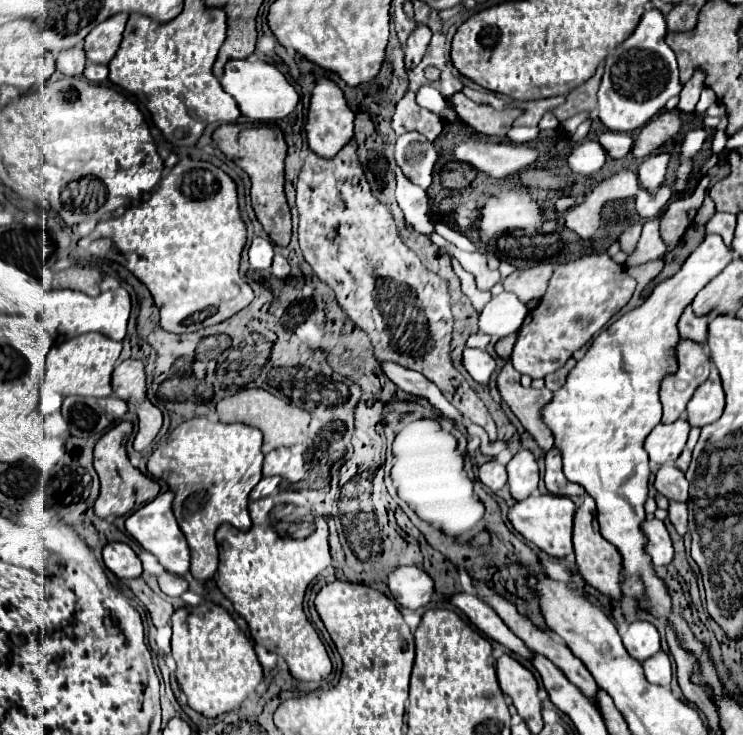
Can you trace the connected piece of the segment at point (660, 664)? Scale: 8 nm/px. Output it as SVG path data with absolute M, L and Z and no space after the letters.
M659 650L655 656L647 658L643 662L643 668L645 668L645 678L651 684L659 684L659 686L671 684L671 662L663 650Z

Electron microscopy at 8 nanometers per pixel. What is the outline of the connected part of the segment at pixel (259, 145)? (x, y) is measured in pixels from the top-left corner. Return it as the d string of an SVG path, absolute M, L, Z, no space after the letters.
M223 124L213 132L213 140L219 150L243 168L253 182L253 210L263 230L277 246L287 246L291 240L291 214L285 200L285 176L283 160L287 156L287 144L277 124L273 126L249 126L249 124Z

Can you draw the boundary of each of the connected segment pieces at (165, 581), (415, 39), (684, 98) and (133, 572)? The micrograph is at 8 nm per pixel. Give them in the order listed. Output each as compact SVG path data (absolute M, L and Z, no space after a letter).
M161 572L159 574L159 588L167 594L167 596L181 596L183 592L189 590L189 584L183 576L175 576L171 572Z
M417 26L415 32L409 36L409 40L405 42L405 68L407 70L415 68L421 62L429 40L431 40L431 30L427 26Z
M697 72L685 86L683 86L683 90L681 90L681 94L679 94L679 104L677 104L677 110L681 110L681 112L693 112L695 110L695 104L697 104L697 100L699 100L699 94L701 94L701 90L705 88L705 76L701 74L701 72Z
M123 542L107 544L103 548L103 560L117 578L139 578L143 572L137 554Z

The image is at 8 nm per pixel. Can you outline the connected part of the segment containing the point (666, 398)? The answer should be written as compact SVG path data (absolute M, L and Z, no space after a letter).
M679 338L679 346L675 346L675 362L677 362L677 372L667 374L659 390L661 404L663 404L663 422L675 422L685 414L687 402L691 400L697 386L701 386L707 380L711 370L711 358L707 354L707 346L705 344L699 346L699 342L691 342L689 338Z

